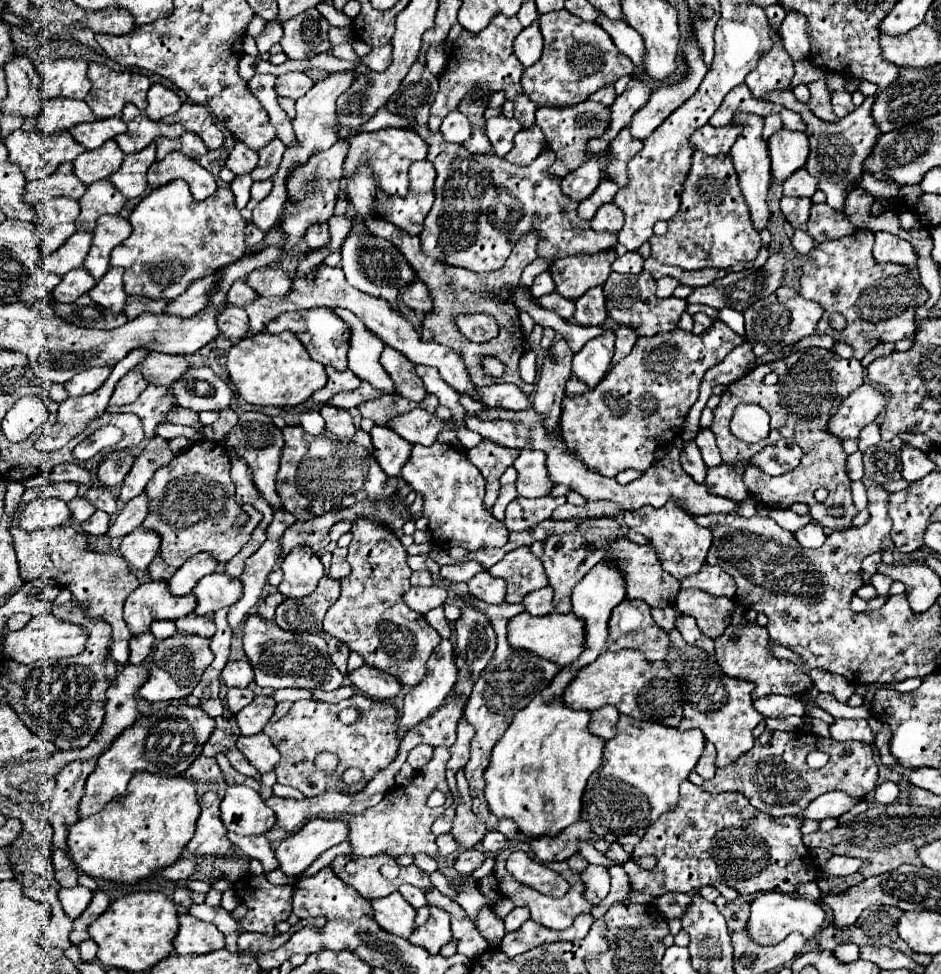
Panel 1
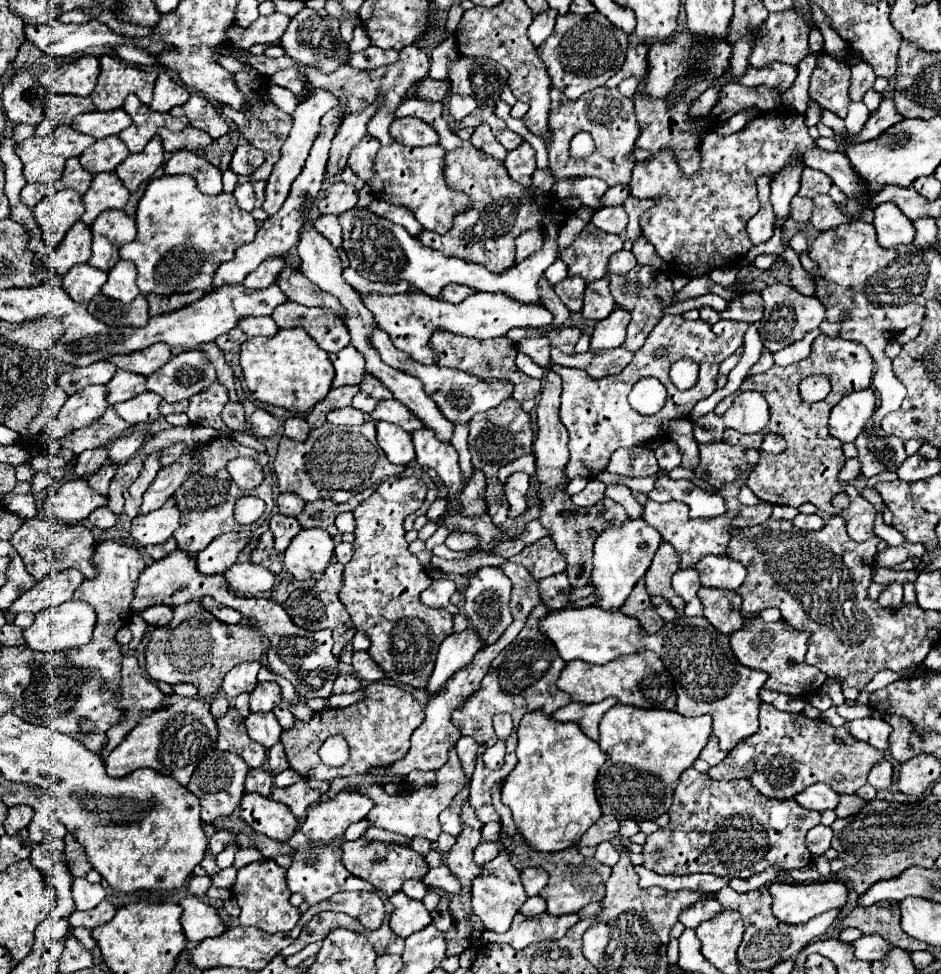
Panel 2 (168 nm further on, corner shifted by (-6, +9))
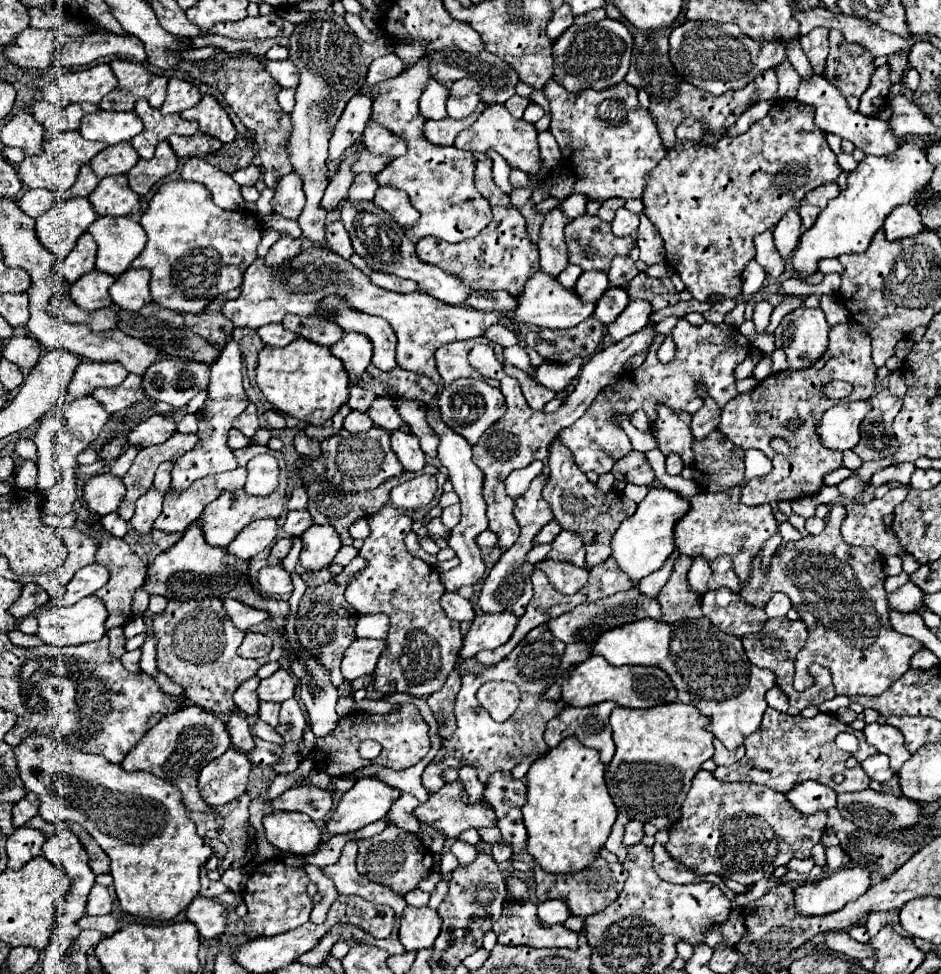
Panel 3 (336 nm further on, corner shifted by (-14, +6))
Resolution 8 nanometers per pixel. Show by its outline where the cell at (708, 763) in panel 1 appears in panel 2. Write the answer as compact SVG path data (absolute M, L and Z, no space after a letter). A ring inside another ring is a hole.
M710 736L710 740L708 740L706 748L702 750L700 758L706 760L710 766L716 766L716 764L720 764L720 762L726 758L726 752L722 752L722 750L718 748L718 740L716 740L714 736Z

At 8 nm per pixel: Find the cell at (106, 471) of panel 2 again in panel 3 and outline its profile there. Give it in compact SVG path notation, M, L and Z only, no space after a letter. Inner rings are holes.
M132 445L126 447L126 451L124 451L124 453L110 465L110 473L116 475L116 477L122 477L122 475L130 469L130 465L132 465L134 457L138 455L138 451L140 451L138 447L132 447Z

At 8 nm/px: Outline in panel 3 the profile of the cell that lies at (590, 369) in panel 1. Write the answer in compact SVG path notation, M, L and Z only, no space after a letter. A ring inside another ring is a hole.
M630 301L628 307L618 315L618 319L608 325L608 333L612 341L614 343L622 341L624 337L642 329L644 323L648 323L650 313L652 313L652 307L648 301Z

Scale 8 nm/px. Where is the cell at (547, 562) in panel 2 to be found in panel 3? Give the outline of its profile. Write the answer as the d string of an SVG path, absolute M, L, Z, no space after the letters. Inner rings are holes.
M562 531L554 543L546 559L556 559L556 561L566 561L576 567L584 567L584 545L580 535L574 535L570 531Z

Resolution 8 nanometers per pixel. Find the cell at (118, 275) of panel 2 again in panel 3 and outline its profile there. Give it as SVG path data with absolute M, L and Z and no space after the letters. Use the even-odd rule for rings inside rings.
M128 269L110 287L110 297L122 309L140 311L146 303L152 301L148 281L150 281L148 269Z

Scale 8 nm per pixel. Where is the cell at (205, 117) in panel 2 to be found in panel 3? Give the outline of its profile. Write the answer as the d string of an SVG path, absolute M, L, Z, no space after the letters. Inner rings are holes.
M204 95L200 103L194 107L194 121L198 121L200 131L220 139L222 143L230 143L236 137L236 129L228 117L228 113L218 105L218 101L210 95Z

